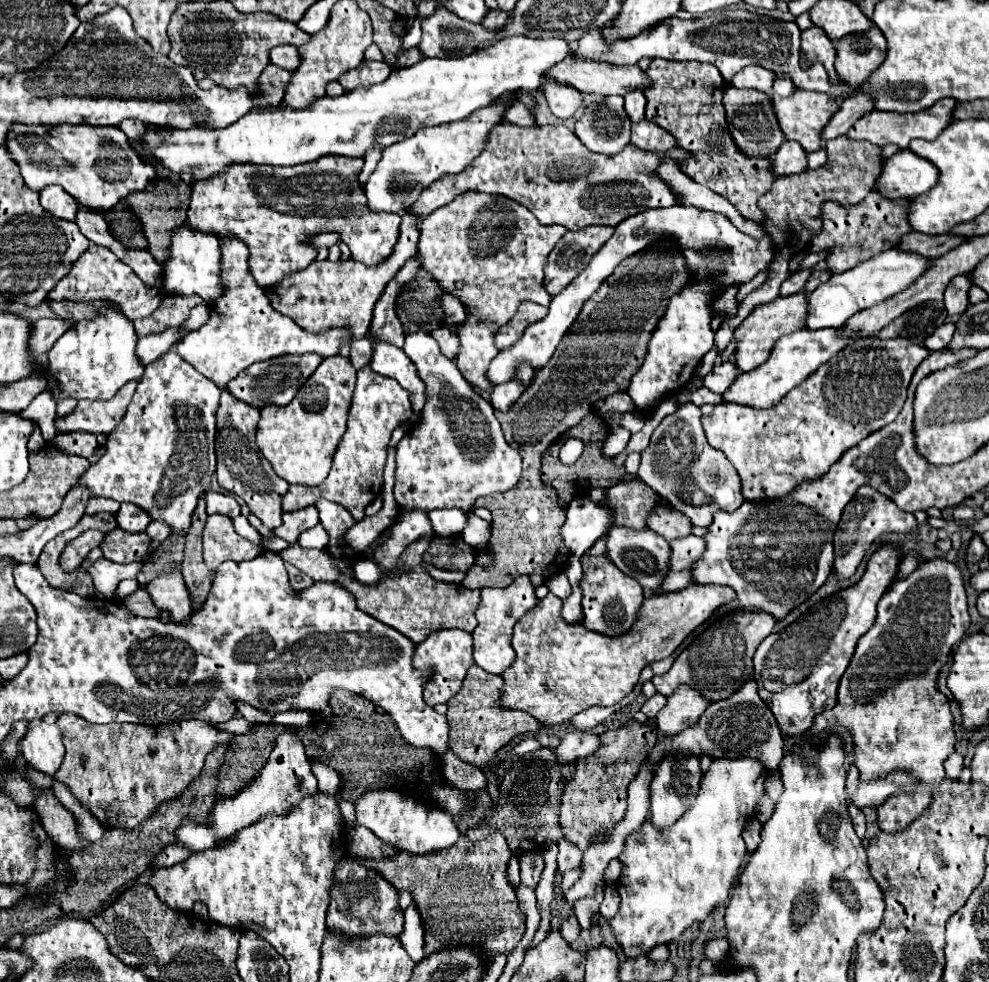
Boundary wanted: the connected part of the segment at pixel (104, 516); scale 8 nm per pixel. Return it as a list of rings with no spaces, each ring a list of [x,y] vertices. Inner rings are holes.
[[[95,513],[95,515],[83,515],[81,521],[77,523],[77,535],[81,535],[81,525],[83,525],[83,531],[87,529],[99,529],[103,533],[109,533],[117,527],[117,521],[111,513]]]

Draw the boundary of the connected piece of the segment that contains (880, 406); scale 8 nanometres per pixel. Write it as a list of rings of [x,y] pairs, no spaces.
[[[877,337],[859,339],[841,349],[833,359],[811,373],[803,385],[791,389],[783,401],[771,409],[747,409],[743,405],[727,403],[715,405],[711,415],[701,417],[705,437],[715,449],[723,451],[737,469],[741,477],[741,493],[745,499],[757,501],[763,497],[785,497],[795,485],[801,485],[801,481],[827,473],[827,469],[863,437],[895,421],[907,399],[909,381],[927,355],[927,349],[901,337],[889,341],[881,341]]]

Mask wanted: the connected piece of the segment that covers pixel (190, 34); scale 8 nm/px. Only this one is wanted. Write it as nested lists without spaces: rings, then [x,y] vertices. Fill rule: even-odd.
[[[227,1],[213,3],[181,3],[169,23],[171,51],[169,59],[175,65],[185,65],[193,71],[197,79],[213,79],[221,87],[247,87],[255,89],[259,73],[269,63],[269,51],[277,45],[289,43],[301,47],[311,41],[311,35],[299,29],[295,23],[283,21],[269,13],[239,13]],[[209,33],[209,37],[205,37]]]

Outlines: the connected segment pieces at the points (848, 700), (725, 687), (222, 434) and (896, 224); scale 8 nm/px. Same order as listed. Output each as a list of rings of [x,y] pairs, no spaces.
[[[933,557],[921,563],[911,575],[895,581],[891,589],[881,597],[877,621],[859,639],[857,651],[845,675],[841,677],[837,705],[821,713],[811,727],[811,733],[820,733],[829,731],[827,728],[835,727],[839,723],[851,731],[855,741],[855,767],[859,769],[861,781],[879,779],[897,769],[913,775],[919,781],[917,793],[889,797],[877,809],[877,823],[881,831],[895,833],[899,829],[905,829],[911,819],[915,819],[923,811],[923,807],[929,805],[929,791],[943,781],[943,763],[955,751],[955,731],[949,701],[937,689],[937,677],[941,667],[947,663],[951,647],[965,635],[967,627],[967,593],[959,567],[943,557]]]
[[[737,609],[737,611],[727,613],[719,621],[711,623],[701,635],[697,635],[693,639],[693,643],[689,643],[679,653],[673,667],[665,675],[657,675],[651,679],[655,689],[667,697],[679,687],[679,683],[691,683],[695,689],[699,689],[711,701],[731,697],[731,693],[735,693],[743,683],[747,683],[751,679],[751,675],[753,675],[751,659],[753,659],[759,643],[773,631],[775,623],[777,623],[777,619],[771,617],[769,613],[765,613],[763,609],[755,609],[755,611]]]
[[[227,389],[221,391],[217,417],[217,437],[215,437],[215,451],[217,451],[217,481],[219,485],[241,497],[253,515],[257,515],[267,529],[275,529],[281,525],[281,497],[287,491],[289,483],[283,481],[269,465],[265,457],[261,457],[255,445],[255,431],[259,421],[259,409],[247,405],[233,397]]]
[[[875,189],[857,205],[823,205],[823,231],[819,237],[811,239],[809,249],[815,251],[829,251],[827,265],[833,273],[843,273],[855,267],[859,261],[875,257],[881,251],[887,251],[899,243],[899,237],[911,231],[907,225],[907,199],[885,199]]]

